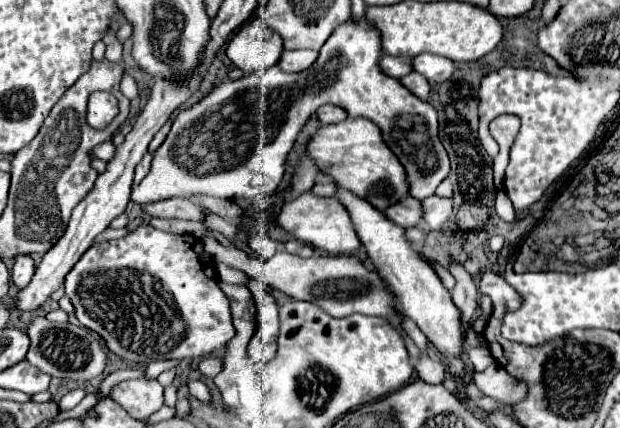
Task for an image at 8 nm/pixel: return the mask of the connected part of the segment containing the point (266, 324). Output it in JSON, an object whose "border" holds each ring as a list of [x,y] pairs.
{"border":[[[249,278],[245,284],[257,304],[257,330],[249,342],[251,362],[269,362],[277,352],[277,334],[279,334],[279,306],[269,288],[257,278]]]}

